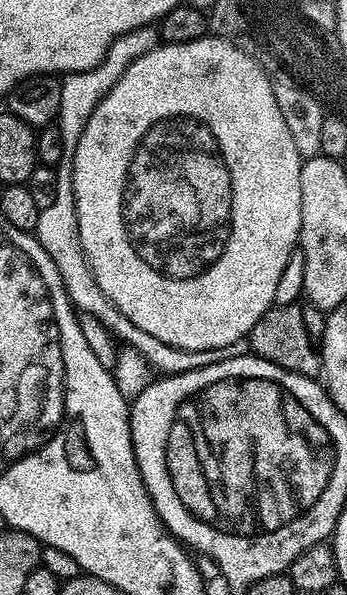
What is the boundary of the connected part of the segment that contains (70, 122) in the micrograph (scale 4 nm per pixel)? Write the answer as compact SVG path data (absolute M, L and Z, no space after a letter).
M154 26L138 27L113 40L105 57L101 57L101 61L97 65L93 65L93 69L73 71L62 76L61 109L57 126L63 142L63 156L59 163L54 164L57 173L57 197L53 197L53 205L49 205L49 209L39 212L37 229L33 234L35 240L41 245L41 249L45 249L45 253L49 253L49 261L53 261L76 312L96 318L120 344L135 350L148 363L152 372L166 377L189 373L193 369L208 367L226 359L252 354L250 338L238 339L233 341L233 345L225 345L221 349L190 351L189 349L177 349L173 345L165 345L165 341L157 341L157 337L145 333L145 329L137 329L137 325L133 325L133 321L129 321L129 317L125 317L125 313L118 311L113 305L113 301L109 301L109 297L105 297L105 293L101 293L101 285L97 285L97 281L93 277L93 269L89 265L89 261L85 257L85 249L81 245L81 233L77 225L75 190L73 189L73 165L77 153L77 141L81 141L81 133L85 133L85 125L89 121L89 117L93 117L93 109L97 109L97 105L109 93L109 89L113 89L113 85L117 85L117 81L121 81L125 69L129 69L129 65L133 65L133 61L137 61L137 57L149 53L154 47L160 46L160 43L158 30Z

